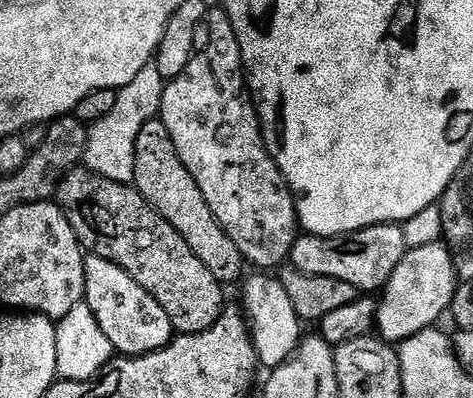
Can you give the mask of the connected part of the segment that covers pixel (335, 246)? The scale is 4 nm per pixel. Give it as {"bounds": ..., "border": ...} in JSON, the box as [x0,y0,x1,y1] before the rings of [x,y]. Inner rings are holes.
{"bounds":[288,224,407,292],"border":[[[383,224],[351,234],[340,234],[336,238],[303,233],[295,238],[288,262],[293,269],[308,276],[333,276],[335,280],[352,284],[360,292],[378,292],[390,279],[392,272],[396,272],[396,264],[400,264],[407,249],[401,225]]]}

